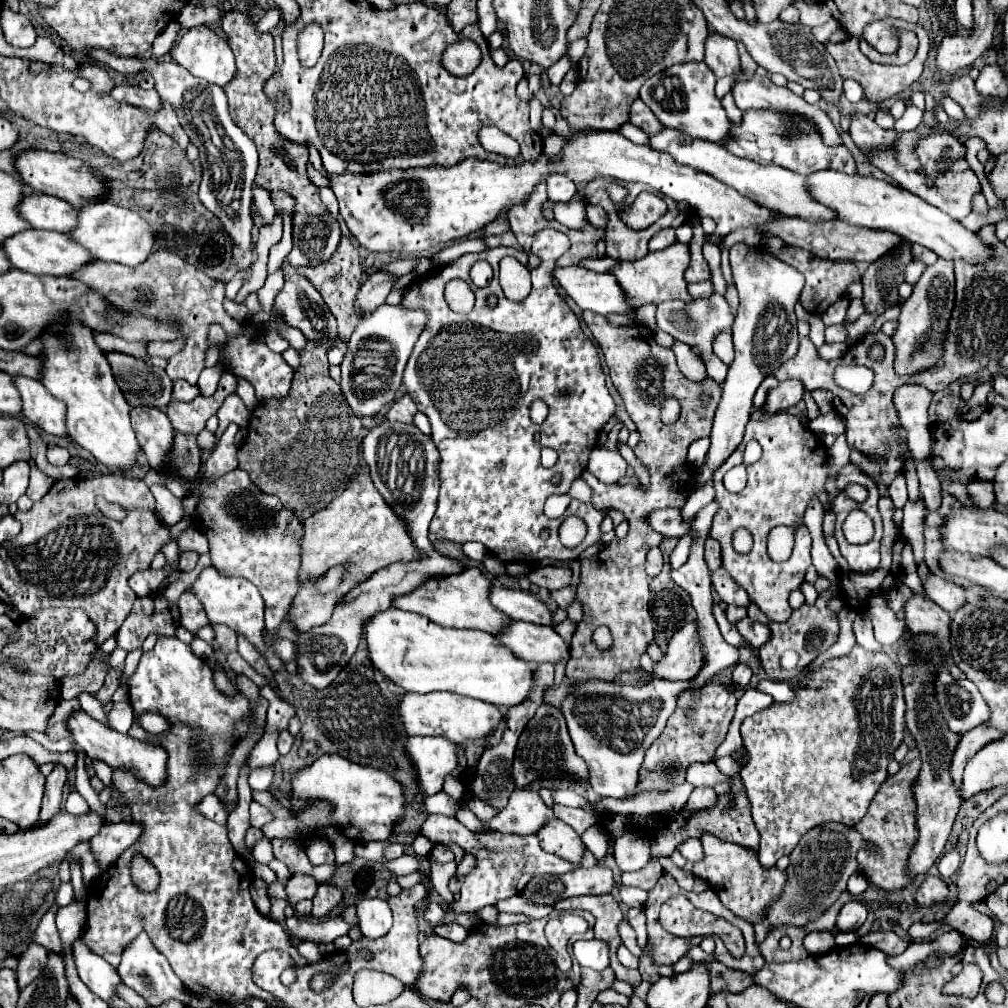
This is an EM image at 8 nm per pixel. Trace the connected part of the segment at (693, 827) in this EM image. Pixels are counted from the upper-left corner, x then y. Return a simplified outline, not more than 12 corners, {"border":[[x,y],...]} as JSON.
{"border":[[743,779],[713,807],[693,813],[685,839],[707,831],[723,841],[759,847]]}

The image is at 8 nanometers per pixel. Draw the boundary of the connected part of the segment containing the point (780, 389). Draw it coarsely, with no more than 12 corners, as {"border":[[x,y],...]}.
{"border":[[799,381],[769,391],[761,413],[785,411],[803,399]]}

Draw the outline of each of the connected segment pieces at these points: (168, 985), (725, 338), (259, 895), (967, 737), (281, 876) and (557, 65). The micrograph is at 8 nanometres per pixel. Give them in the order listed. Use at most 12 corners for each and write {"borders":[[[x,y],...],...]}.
{"borders":[[[145,933],[117,967],[151,1007],[189,991]],[[729,331],[715,337],[713,351],[723,363],[733,361]],[[263,879],[251,883],[251,896],[261,915],[269,915],[270,898]],[[975,727],[963,735],[951,759],[955,791],[963,787],[965,763],[1003,733]],[[273,859],[269,867],[275,871],[279,883],[287,883],[291,873],[287,865]],[[569,49],[567,53],[547,69],[551,83],[559,85],[569,69],[571,63]]]}

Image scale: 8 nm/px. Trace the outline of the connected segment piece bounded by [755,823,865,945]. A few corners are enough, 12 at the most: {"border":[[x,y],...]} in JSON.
{"border":[[843,823],[803,835],[781,899],[755,925],[807,925],[857,873],[863,837]]}

